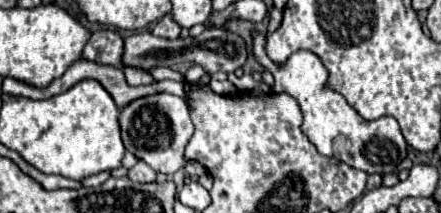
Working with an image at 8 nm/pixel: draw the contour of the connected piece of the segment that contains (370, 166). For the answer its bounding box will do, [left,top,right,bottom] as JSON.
[251,29,407,173]

